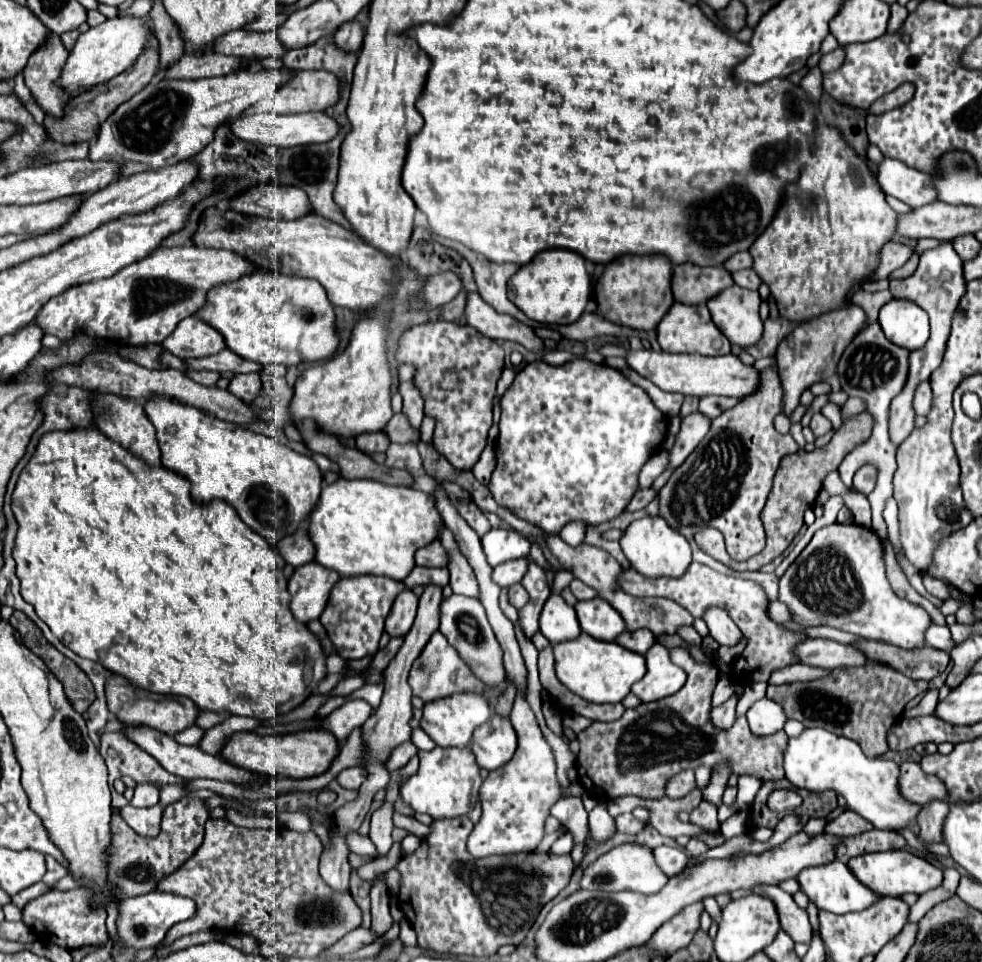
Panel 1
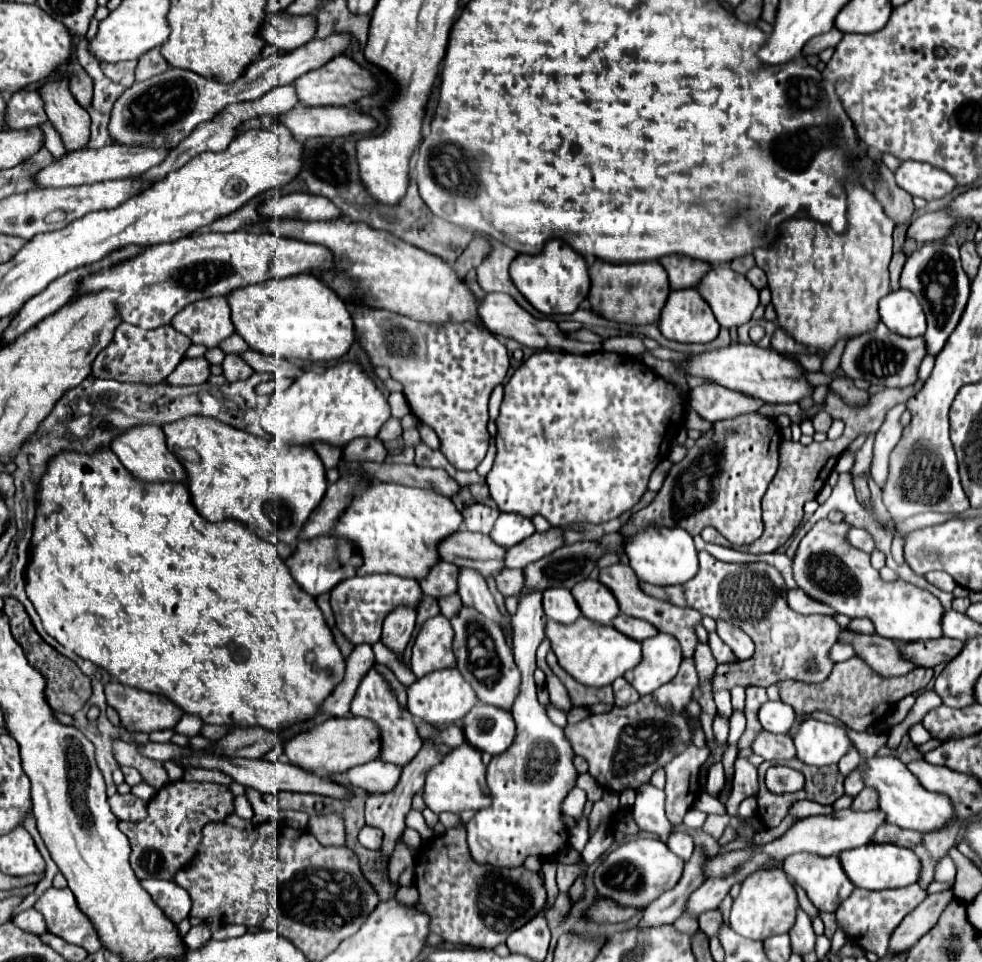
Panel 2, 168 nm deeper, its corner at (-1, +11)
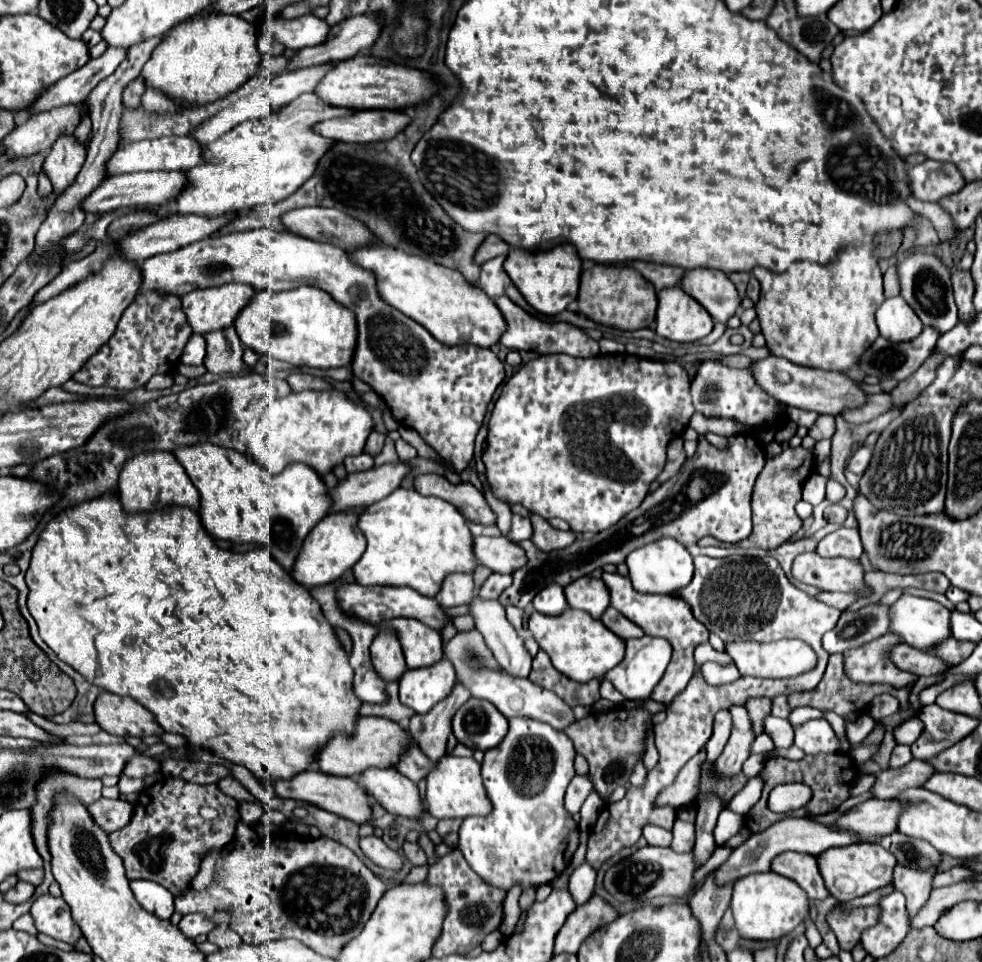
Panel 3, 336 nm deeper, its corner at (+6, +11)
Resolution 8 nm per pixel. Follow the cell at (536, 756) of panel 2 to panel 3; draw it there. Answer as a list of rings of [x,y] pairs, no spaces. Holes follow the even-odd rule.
[[[512,717],[508,721],[508,735],[496,749],[486,751],[482,761],[482,779],[488,799],[492,801],[492,813],[486,817],[466,817],[458,831],[458,849],[464,853],[472,871],[476,871],[486,883],[506,891],[514,883],[522,883],[522,887],[538,887],[550,883],[566,869],[578,847],[578,825],[564,809],[564,791],[576,775],[576,751],[572,741],[564,731],[556,731],[550,725],[544,725],[542,721],[534,721],[530,717]]]

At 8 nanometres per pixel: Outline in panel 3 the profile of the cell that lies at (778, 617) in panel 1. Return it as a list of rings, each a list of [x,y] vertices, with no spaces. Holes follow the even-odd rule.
[[[818,593],[816,595],[818,601],[824,601],[826,605],[832,605],[834,609],[844,611],[850,603],[854,603],[858,597],[854,597],[854,593]]]

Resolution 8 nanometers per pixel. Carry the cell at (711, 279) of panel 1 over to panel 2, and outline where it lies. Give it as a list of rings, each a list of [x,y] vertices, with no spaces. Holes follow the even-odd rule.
[[[667,255],[659,259],[659,263],[667,271],[667,277],[673,289],[695,287],[701,281],[701,277],[711,269],[707,263],[685,257],[685,255]]]

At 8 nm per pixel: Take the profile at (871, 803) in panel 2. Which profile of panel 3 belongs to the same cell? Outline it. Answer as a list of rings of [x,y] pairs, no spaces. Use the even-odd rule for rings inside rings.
[[[912,759],[904,767],[880,771],[876,775],[876,783],[870,787],[870,793],[874,799],[892,799],[908,787],[922,787],[930,773],[934,773],[930,763]]]

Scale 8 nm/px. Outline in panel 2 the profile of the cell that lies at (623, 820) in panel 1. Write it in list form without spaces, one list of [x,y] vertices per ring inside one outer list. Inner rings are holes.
[[[643,783],[637,789],[637,801],[633,805],[633,817],[635,817],[637,825],[641,827],[641,831],[655,833],[665,843],[673,831],[673,825],[665,817],[663,803],[665,803],[663,789],[653,787],[651,783]]]

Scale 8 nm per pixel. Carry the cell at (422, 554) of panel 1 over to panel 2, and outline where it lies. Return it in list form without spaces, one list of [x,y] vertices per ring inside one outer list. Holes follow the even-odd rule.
[[[467,529],[457,531],[439,545],[439,555],[443,561],[455,563],[457,567],[467,567],[479,571],[483,577],[499,573],[505,567],[505,553],[489,535],[471,533]]]

